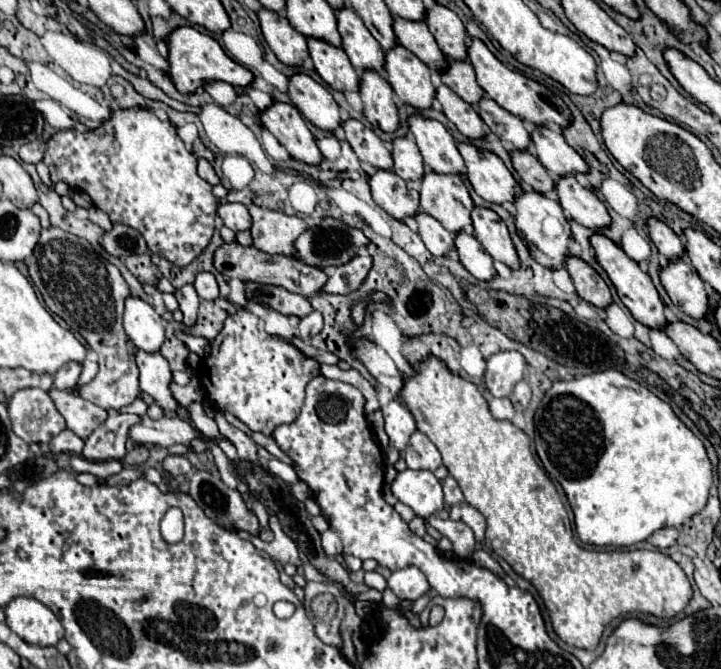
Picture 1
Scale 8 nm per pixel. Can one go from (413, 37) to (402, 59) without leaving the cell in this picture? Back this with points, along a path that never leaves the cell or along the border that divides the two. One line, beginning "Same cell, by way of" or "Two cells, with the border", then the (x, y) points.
Two cells, with the border (399, 43), (404, 48), (410, 50), (412, 54), (415, 54), (435, 75)

